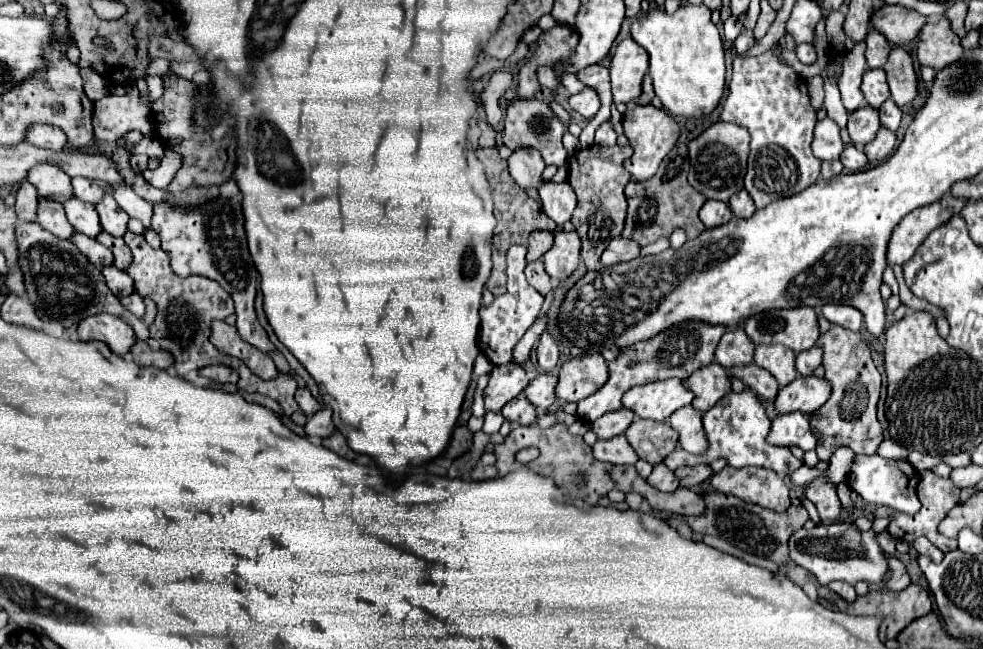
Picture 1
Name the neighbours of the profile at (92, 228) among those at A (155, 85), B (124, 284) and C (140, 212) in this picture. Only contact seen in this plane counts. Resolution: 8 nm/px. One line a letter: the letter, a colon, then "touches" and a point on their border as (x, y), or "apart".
A: apart
B: apart
C: apart

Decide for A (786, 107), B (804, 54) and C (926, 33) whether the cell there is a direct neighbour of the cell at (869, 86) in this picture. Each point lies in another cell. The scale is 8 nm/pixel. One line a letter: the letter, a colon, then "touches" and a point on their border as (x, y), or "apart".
A: apart
B: apart
C: apart

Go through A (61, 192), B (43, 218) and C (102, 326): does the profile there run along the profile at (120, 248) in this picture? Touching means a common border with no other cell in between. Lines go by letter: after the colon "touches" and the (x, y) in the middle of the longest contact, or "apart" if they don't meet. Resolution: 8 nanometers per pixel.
A: apart
B: apart
C: apart

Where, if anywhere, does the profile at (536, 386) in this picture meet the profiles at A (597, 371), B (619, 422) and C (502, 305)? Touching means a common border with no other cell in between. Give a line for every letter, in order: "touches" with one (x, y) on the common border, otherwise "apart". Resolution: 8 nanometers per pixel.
A: touches (556, 386)
B: apart
C: apart

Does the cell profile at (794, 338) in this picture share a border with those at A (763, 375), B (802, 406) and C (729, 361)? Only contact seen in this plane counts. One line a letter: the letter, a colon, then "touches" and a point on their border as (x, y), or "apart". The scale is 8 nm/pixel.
A: apart
B: apart
C: touches (747, 335)

